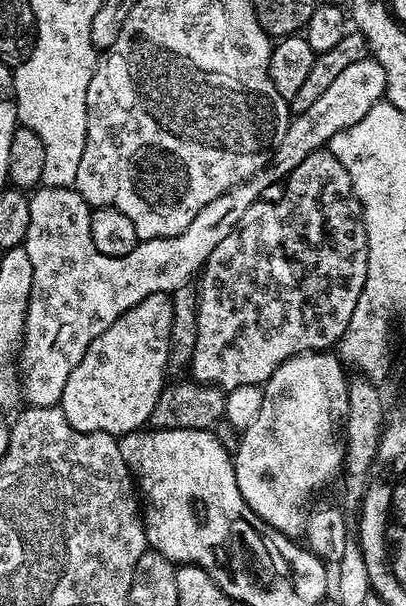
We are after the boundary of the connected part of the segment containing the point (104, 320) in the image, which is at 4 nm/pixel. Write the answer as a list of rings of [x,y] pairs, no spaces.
[[[367,56],[356,64],[348,64],[348,68],[344,68],[344,72],[336,76],[335,82],[321,96],[316,96],[316,101],[312,105],[304,108],[302,114],[294,114],[291,117],[284,132],[284,140],[280,140],[270,163],[265,168],[253,174],[248,180],[236,184],[228,192],[224,192],[224,196],[212,200],[212,204],[200,208],[200,212],[196,212],[196,220],[192,220],[182,234],[139,241],[138,246],[132,248],[132,252],[119,258],[104,256],[104,252],[100,252],[100,248],[92,244],[92,208],[78,195],[77,190],[68,186],[52,188],[39,185],[30,194],[32,220],[28,224],[28,236],[24,243],[28,260],[32,260],[32,292],[26,309],[26,331],[22,337],[20,351],[20,377],[25,401],[30,406],[59,405],[64,396],[64,384],[68,384],[68,376],[72,376],[72,368],[76,368],[76,364],[84,360],[88,344],[92,344],[92,340],[96,340],[100,332],[104,332],[116,319],[124,316],[128,308],[136,308],[140,300],[153,294],[171,295],[176,288],[191,285],[192,279],[206,265],[208,256],[212,256],[216,244],[220,244],[220,240],[224,240],[224,236],[228,236],[228,232],[236,228],[240,216],[248,212],[253,202],[259,201],[264,188],[285,183],[288,175],[304,161],[304,156],[310,156],[312,152],[323,149],[332,139],[338,137],[340,132],[356,124],[356,120],[364,120],[364,116],[381,103],[378,101],[383,101],[385,92],[386,73],[373,57]]]

